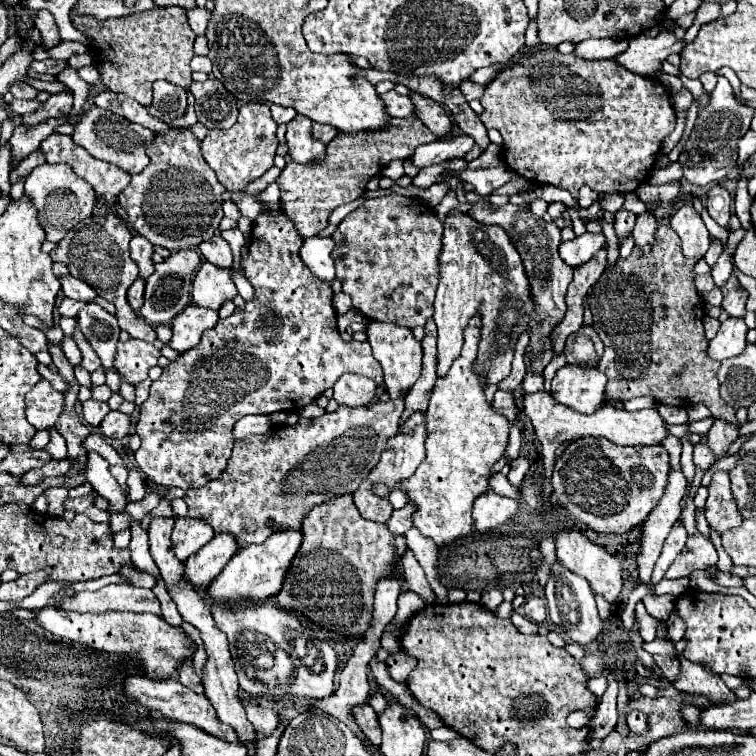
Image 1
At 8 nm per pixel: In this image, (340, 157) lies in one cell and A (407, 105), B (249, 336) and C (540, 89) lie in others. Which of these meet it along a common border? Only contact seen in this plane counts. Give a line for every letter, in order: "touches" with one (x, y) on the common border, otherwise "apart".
A: touches (405, 118)
B: touches (292, 224)
C: apart

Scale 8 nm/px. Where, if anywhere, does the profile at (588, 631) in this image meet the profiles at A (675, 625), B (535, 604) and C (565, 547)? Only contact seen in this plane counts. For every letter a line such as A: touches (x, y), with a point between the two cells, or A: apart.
A: apart
B: touches (546, 607)
C: touches (577, 575)

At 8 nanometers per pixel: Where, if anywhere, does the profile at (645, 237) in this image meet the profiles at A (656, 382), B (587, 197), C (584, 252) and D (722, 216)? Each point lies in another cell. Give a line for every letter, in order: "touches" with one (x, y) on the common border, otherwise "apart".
A: touches (651, 244)
B: apart
C: apart
D: apart

